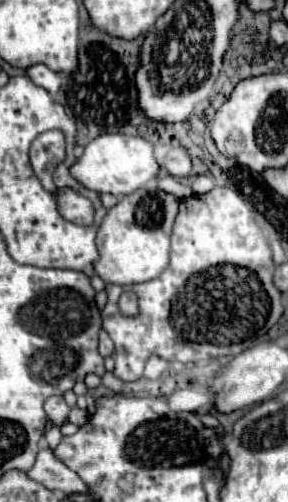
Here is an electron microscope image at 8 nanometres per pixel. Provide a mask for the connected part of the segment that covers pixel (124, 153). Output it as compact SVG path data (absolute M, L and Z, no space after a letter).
M105 133L101 137L95 137L89 145L85 145L83 155L71 167L71 175L85 189L97 193L111 193L115 197L137 191L141 185L157 177L157 173L159 165L153 157L153 145L143 137L125 137L121 133Z

